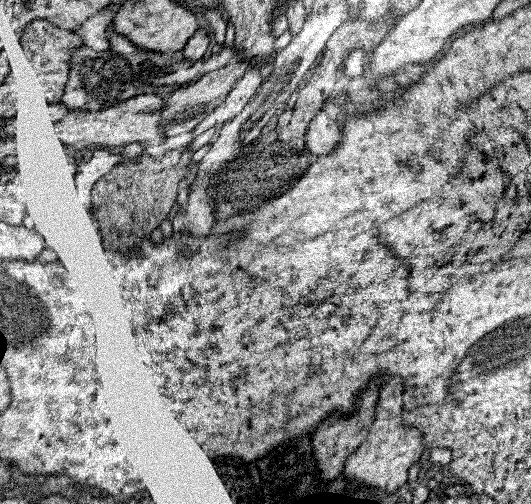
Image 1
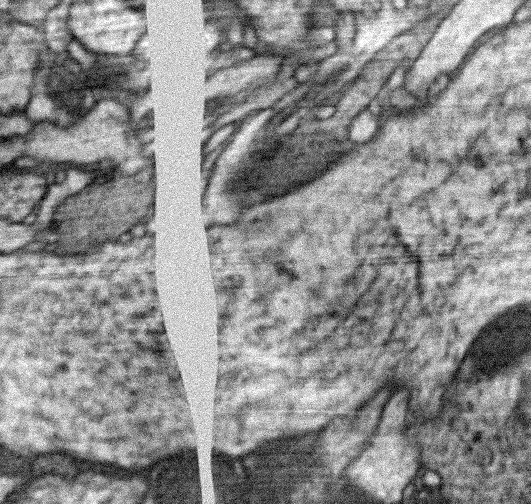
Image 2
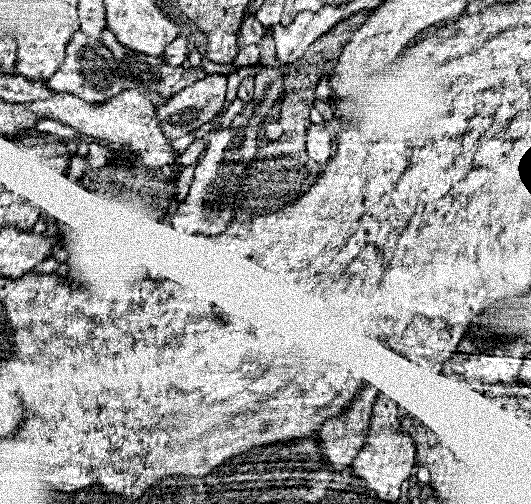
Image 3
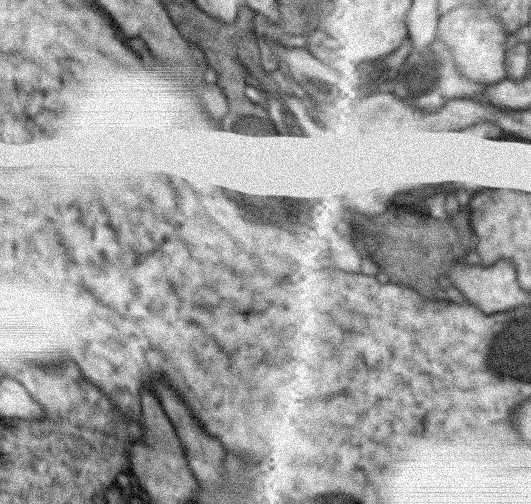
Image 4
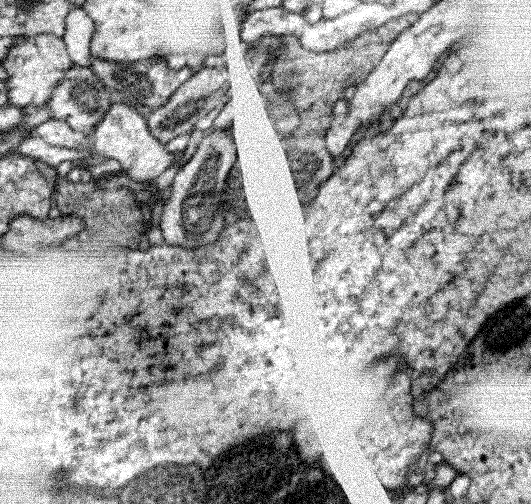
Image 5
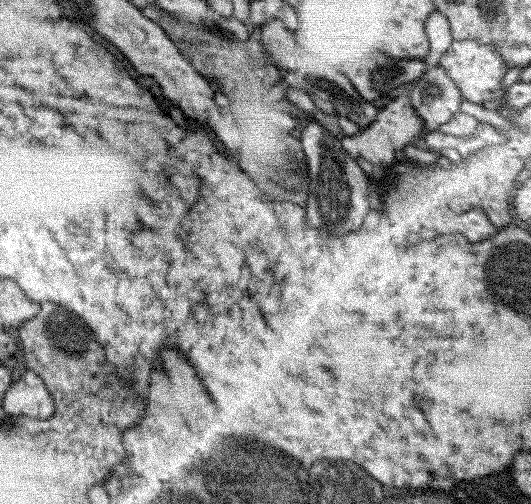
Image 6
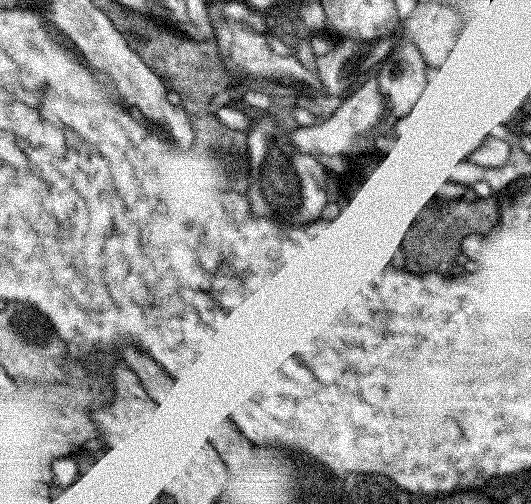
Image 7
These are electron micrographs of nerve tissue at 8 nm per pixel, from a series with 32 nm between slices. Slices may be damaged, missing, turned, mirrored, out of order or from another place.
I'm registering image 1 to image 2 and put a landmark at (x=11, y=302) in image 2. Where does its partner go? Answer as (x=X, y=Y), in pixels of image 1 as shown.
(x=58, y=323)

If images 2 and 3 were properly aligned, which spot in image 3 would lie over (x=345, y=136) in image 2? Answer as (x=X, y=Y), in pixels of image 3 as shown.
(x=304, y=156)

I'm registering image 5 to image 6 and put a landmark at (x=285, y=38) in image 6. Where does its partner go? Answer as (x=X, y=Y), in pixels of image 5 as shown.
(x=258, y=49)

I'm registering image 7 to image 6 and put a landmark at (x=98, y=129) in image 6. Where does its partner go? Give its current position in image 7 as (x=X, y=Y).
(x=73, y=126)

